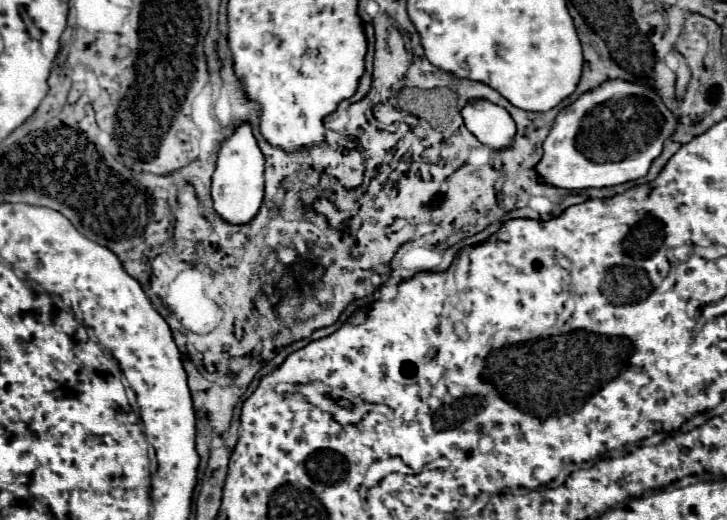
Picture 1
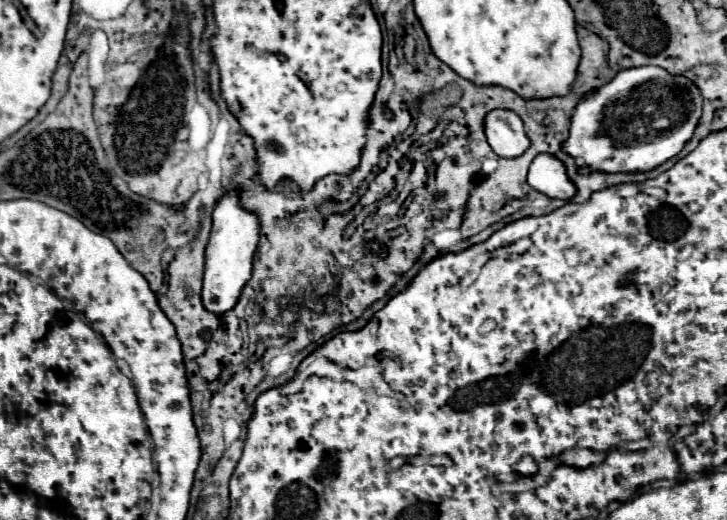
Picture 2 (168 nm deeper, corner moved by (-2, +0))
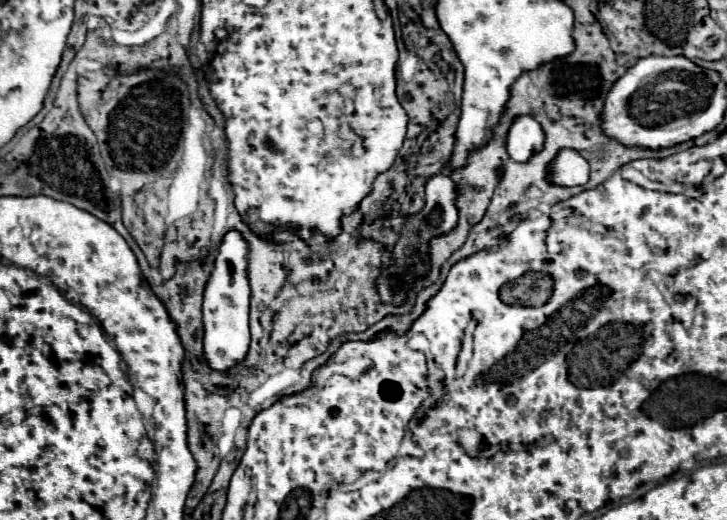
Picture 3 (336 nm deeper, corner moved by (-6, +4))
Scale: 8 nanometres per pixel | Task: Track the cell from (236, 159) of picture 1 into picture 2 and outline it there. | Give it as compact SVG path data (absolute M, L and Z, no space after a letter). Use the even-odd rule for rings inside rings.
M238 186L224 192L212 212L214 228L210 234L210 244L206 248L206 272L204 272L204 288L202 288L202 302L204 308L216 314L228 312L238 302L242 286L252 276L252 256L258 244L258 218L248 210L238 206L238 194L234 194Z

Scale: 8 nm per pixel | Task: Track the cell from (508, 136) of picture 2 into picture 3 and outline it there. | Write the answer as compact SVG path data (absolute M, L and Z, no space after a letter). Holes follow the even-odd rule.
M520 116L514 120L508 132L508 154L514 162L528 162L536 152L544 146L544 132L542 126L530 118Z

